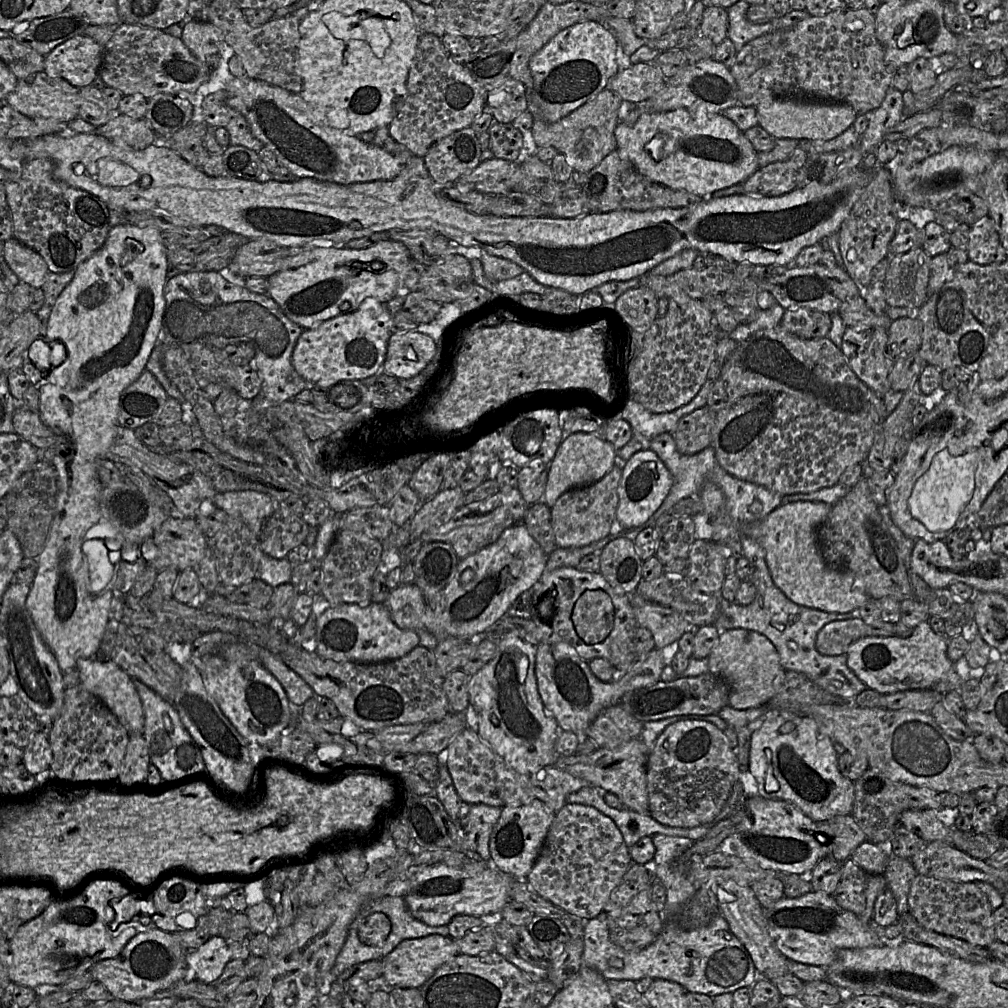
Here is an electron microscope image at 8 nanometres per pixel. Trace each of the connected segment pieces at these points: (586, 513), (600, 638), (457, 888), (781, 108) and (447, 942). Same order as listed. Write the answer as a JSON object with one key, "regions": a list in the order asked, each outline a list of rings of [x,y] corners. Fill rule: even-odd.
{"regions":[[[[616,465],[599,481],[564,492],[551,507],[551,521],[556,546],[583,547],[609,536],[618,507],[618,485],[622,470]]],[[[587,590],[576,601],[572,622],[578,636],[587,644],[603,642],[614,625],[614,606],[603,590]]],[[[471,861],[461,866],[449,866],[436,863],[425,866],[411,876],[411,885],[404,896],[408,910],[416,919],[430,926],[447,925],[456,915],[473,915],[483,919],[483,925],[500,917],[500,912],[510,900],[511,882],[514,878],[509,874],[497,870],[491,861]]],[[[776,98],[756,106],[758,125],[775,139],[809,139],[814,142],[831,140],[853,125],[857,112],[846,103]]],[[[432,934],[422,938],[403,940],[392,952],[382,958],[381,983],[391,988],[418,988],[445,962],[458,954],[454,939],[450,936]]]]}

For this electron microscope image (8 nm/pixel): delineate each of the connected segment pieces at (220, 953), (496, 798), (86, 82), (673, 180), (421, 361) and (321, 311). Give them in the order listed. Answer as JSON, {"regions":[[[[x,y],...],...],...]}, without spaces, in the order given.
{"regions":[[[[212,936],[198,949],[187,951],[186,962],[189,967],[187,978],[214,984],[231,959],[228,941],[222,936]]],[[[467,727],[446,747],[446,766],[458,796],[470,805],[486,804],[502,808],[520,806],[539,799],[554,812],[558,812],[566,804],[567,795],[590,785],[584,779],[555,766],[543,766],[533,772],[520,773],[493,752],[476,731]]],[[[75,36],[45,56],[44,70],[80,89],[91,86],[99,77],[104,47],[86,36]]],[[[684,108],[648,112],[633,123],[621,120],[615,128],[617,150],[649,180],[702,198],[743,183],[758,168],[758,152],[744,133],[721,113],[693,118]]],[[[412,330],[391,334],[384,361],[384,373],[399,379],[418,375],[436,354],[436,343],[428,334]]],[[[383,240],[363,249],[313,246],[297,252],[289,250],[281,268],[267,278],[267,294],[291,321],[304,330],[311,329],[331,318],[357,310],[367,297],[374,297],[384,304],[389,302],[396,296],[397,287],[404,284],[406,266],[411,259],[409,249],[396,240]]]]}

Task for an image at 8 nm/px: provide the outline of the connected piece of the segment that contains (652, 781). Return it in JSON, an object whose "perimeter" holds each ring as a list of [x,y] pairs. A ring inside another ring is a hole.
{"perimeter":[[[701,720],[672,723],[660,733],[648,755],[648,812],[659,823],[671,827],[709,823],[725,806],[740,771],[728,738],[714,724]]]}

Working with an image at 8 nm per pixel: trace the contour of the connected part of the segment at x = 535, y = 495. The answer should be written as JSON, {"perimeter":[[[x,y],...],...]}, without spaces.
{"perimeter":[[[531,461],[519,470],[517,488],[529,505],[542,500],[549,474],[549,464],[543,461]]]}

